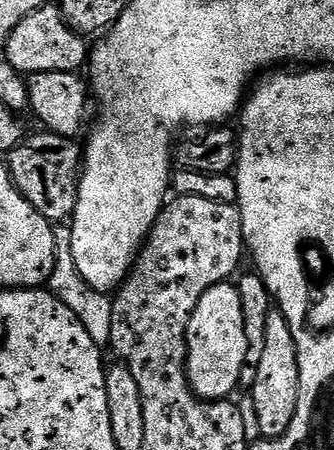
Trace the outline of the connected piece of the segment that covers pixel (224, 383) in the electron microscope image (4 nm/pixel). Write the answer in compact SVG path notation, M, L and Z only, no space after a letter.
M229 281L217 282L200 296L200 304L196 304L186 329L186 379L190 381L195 396L204 402L229 399L230 393L239 389L240 372L246 367L247 356L248 336L244 336L244 308L240 308L238 287Z

